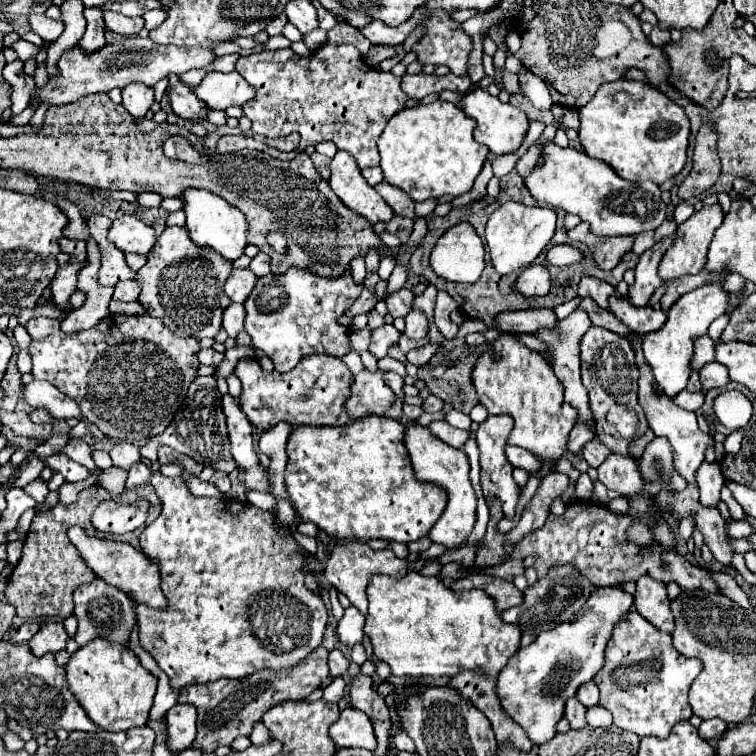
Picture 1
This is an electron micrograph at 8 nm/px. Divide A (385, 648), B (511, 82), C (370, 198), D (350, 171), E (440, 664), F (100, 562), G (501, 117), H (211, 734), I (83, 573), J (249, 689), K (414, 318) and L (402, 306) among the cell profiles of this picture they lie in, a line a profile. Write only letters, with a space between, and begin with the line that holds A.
A E
B
C D
F
G
H J
I
K
L

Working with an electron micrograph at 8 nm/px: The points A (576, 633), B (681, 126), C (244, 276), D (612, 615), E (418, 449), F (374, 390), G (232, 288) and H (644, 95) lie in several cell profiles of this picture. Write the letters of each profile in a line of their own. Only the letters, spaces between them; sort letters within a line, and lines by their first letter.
A D
B H
C G
E
F

